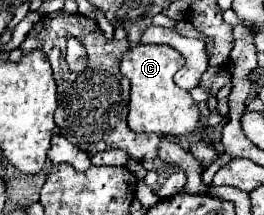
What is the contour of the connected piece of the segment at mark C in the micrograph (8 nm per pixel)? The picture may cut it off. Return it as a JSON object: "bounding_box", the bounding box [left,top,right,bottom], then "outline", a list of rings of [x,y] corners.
{"bounding_box":[121,44,199,136],"outline":[[[137,44],[131,50],[127,50],[127,54],[123,54],[123,58],[121,58],[121,74],[125,78],[129,78],[129,82],[131,82],[127,126],[133,132],[155,132],[155,134],[165,134],[165,136],[183,136],[183,134],[189,134],[189,132],[195,130],[195,126],[199,122],[199,110],[195,108],[195,102],[189,96],[189,92],[181,90],[173,82],[175,72],[183,64],[185,64],[183,56],[177,50],[173,50],[171,46],[165,46],[165,44]]]}

